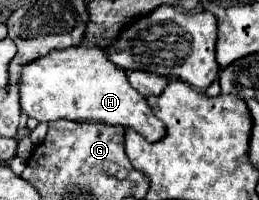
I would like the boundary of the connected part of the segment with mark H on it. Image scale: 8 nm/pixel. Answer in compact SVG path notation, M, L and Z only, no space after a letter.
M79 44L75 48L51 50L47 56L23 64L19 76L19 104L27 116L39 122L67 118L73 122L119 124L133 128L149 142L155 142L165 134L163 122L155 118L145 98L131 88L125 72L95 46Z

